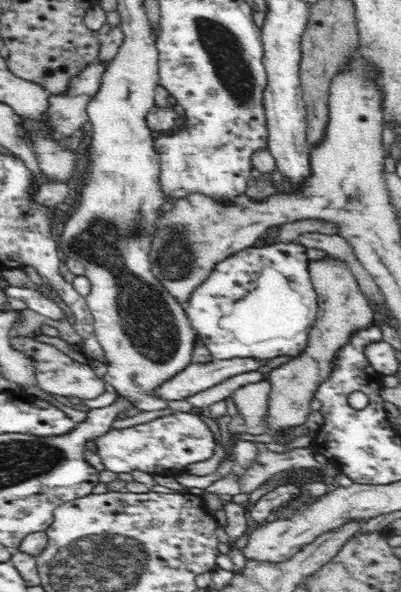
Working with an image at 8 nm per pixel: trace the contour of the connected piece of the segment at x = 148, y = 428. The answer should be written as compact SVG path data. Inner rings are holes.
M194 411L177 412L124 429L111 428L105 435L95 439L97 455L105 469L113 473L127 473L134 469L152 474L177 475L191 463L207 461L214 453L213 431Z

